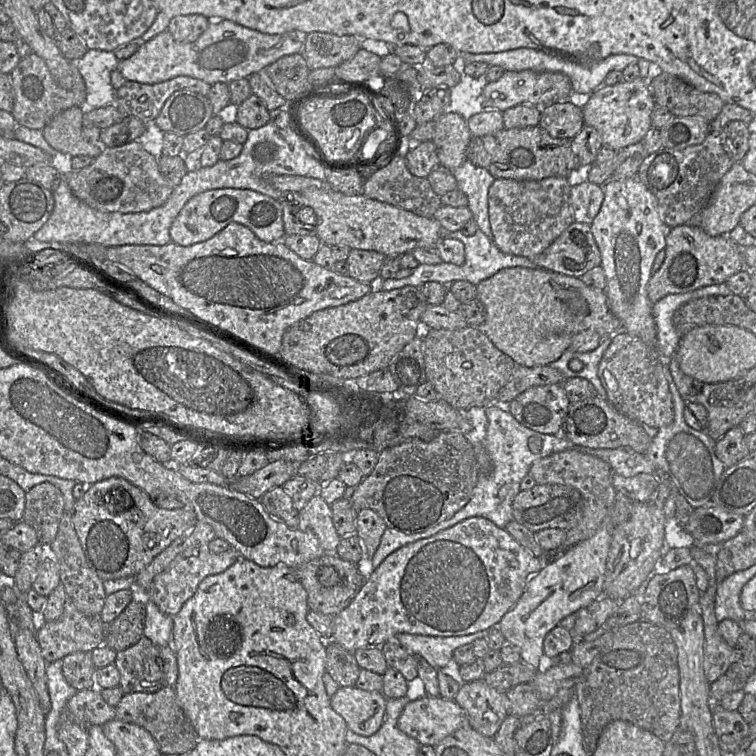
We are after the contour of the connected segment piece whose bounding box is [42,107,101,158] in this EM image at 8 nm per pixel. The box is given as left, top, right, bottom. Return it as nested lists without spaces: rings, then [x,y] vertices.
[[[72,107],[58,113],[42,129],[45,140],[61,153],[96,158],[101,149],[83,137],[83,115],[83,108],[80,107]]]

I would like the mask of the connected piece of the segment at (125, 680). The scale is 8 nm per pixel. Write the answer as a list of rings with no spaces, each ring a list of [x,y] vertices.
[[[143,636],[135,645],[119,651],[114,665],[120,673],[120,686],[124,694],[152,693],[165,685],[164,661],[159,649]]]

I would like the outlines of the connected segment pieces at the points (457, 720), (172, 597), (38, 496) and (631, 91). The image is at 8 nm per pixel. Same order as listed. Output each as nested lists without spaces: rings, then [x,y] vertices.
[[[425,696],[410,701],[397,721],[398,728],[421,745],[436,746],[450,734],[470,727],[454,700]]]
[[[208,549],[191,556],[178,556],[153,580],[149,591],[150,600],[157,605],[162,613],[174,617],[184,603],[194,595],[204,578],[224,572],[237,561],[238,557],[239,554],[235,550],[215,554]]]
[[[45,482],[35,485],[26,492],[22,521],[35,530],[40,545],[47,548],[53,542],[63,514],[64,498],[61,491],[55,485]]]
[[[635,78],[615,85],[602,85],[581,100],[584,125],[594,127],[600,134],[604,146],[615,151],[640,142],[652,128],[651,113],[656,107],[648,79]]]

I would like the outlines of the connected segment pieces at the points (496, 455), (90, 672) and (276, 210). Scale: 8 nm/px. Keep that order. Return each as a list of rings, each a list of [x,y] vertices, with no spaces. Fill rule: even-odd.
[[[496,403],[487,405],[485,407],[485,413],[488,419],[488,424],[484,439],[484,449],[491,459],[492,471],[490,473],[478,474],[477,483],[470,501],[450,519],[430,527],[423,532],[414,534],[406,534],[398,530],[387,528],[383,533],[380,544],[372,558],[372,564],[375,569],[386,557],[399,548],[415,541],[429,538],[470,517],[484,517],[499,528],[505,529],[507,524],[513,520],[512,503],[516,495],[521,491],[520,483],[522,479],[526,475],[529,475],[529,469],[535,461],[553,453],[569,449],[577,449],[607,462],[615,474],[625,471],[625,462],[629,461],[629,458],[635,460],[637,472],[644,471],[646,468],[645,464],[641,464],[636,457],[629,455],[629,452],[632,450],[629,447],[593,449],[575,445],[567,438],[560,439],[555,437],[555,435],[542,434],[525,427],[520,424],[509,411],[504,411],[499,404]]]
[[[74,652],[62,659],[63,676],[78,691],[96,687],[95,671],[91,652]]]
[[[220,188],[207,190],[189,199],[173,223],[169,233],[172,242],[190,246],[213,237],[232,222],[240,223],[265,242],[278,242],[285,237],[282,206],[277,199],[250,189]]]

